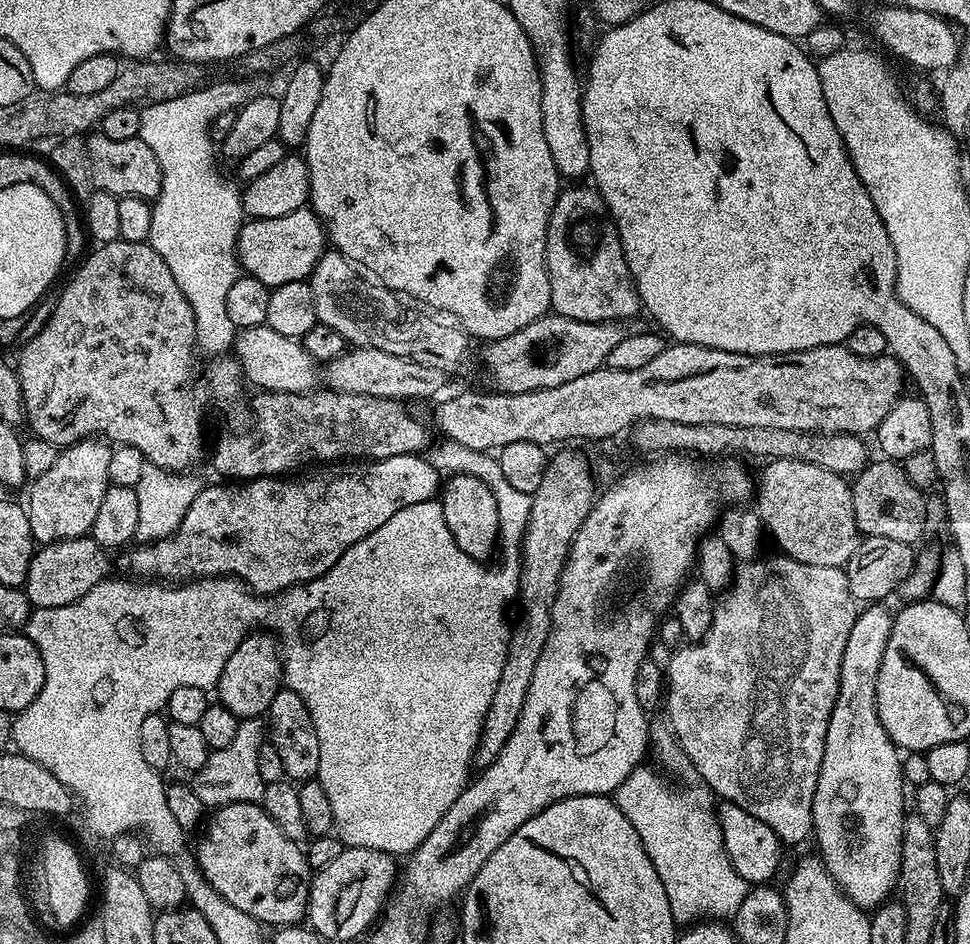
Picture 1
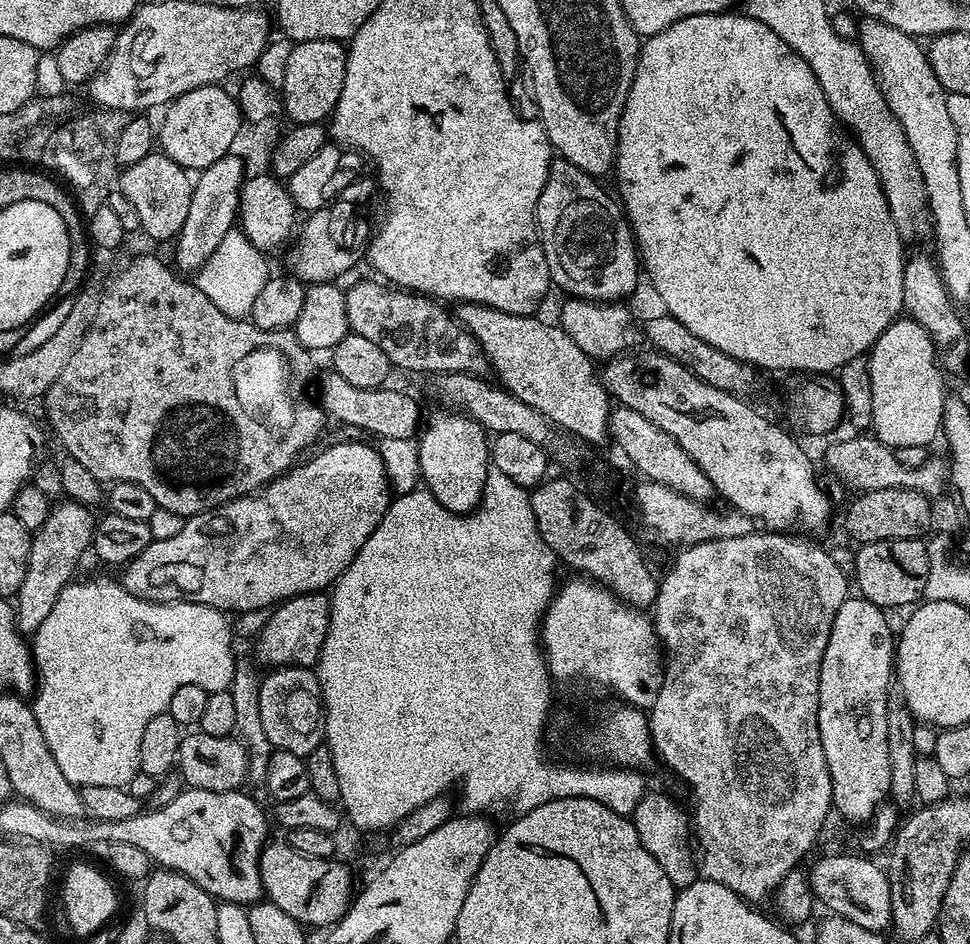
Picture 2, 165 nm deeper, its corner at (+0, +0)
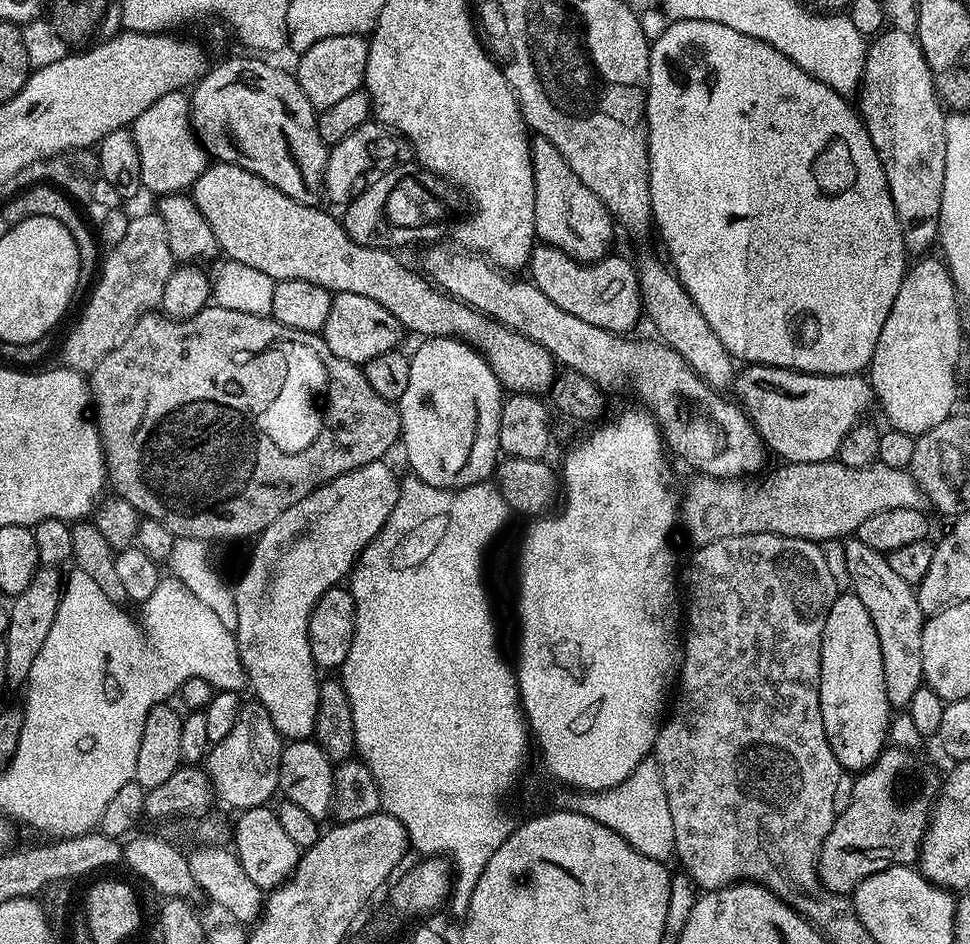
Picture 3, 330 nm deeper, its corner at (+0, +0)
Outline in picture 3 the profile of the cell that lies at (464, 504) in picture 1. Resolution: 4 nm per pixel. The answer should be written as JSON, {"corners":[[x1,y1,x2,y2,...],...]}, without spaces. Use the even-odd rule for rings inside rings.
{"corners":[[430,336,419,343,416,353,411,353,410,378,398,401,402,448,404,444,404,456,412,467,409,469,422,478,422,482,430,482,430,486,439,488,465,488,483,484,495,473,501,455,498,426,505,393,484,355,465,340,458,340,455,336]]}

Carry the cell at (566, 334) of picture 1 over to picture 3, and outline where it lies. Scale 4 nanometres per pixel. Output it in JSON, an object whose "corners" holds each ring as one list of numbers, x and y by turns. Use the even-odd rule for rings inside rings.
{"corners":[[749,364,741,369,734,376,739,407,752,421,767,451,790,464,833,459,843,439,861,418,867,417,864,415,868,407,874,404,872,385,860,374,819,376,795,372,792,368,772,368,768,364]]}

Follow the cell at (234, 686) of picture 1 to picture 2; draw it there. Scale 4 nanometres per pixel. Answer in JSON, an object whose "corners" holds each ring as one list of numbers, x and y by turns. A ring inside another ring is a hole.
{"corners":[[307,592,301,596,292,596,267,613,268,621,260,628,260,637,256,640,254,656,261,665,273,668,310,668,316,663,326,642,330,626,332,605,324,592]]}

